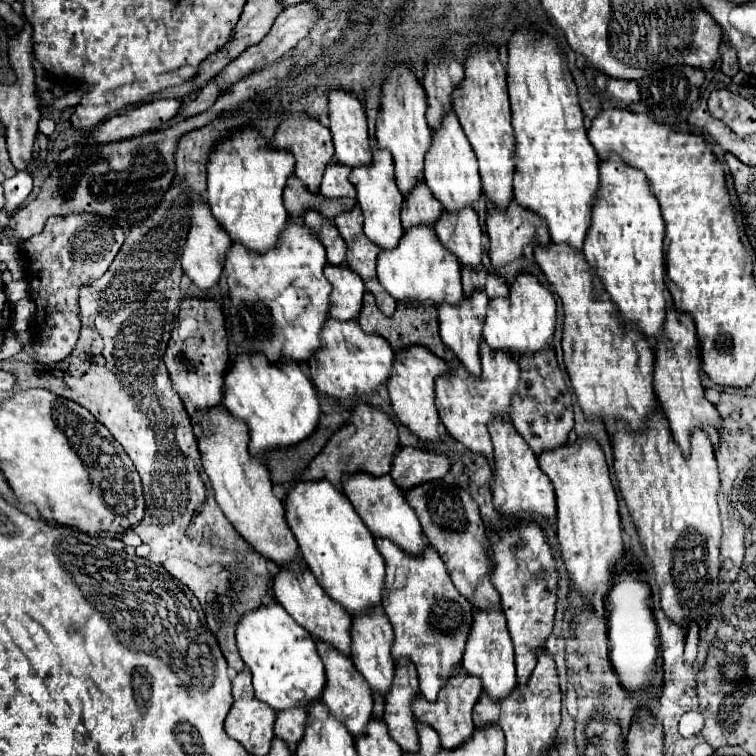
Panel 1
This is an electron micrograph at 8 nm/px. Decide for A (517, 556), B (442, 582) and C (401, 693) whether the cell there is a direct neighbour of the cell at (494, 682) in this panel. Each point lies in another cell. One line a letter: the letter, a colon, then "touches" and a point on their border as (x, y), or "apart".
A: touches (511, 642)
B: touches (468, 636)
C: apart

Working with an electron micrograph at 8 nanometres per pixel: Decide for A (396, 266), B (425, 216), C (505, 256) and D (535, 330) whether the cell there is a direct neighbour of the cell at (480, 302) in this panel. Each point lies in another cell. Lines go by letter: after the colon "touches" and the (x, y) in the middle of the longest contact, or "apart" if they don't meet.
A: touches (451, 303)
B: apart
C: apart
D: touches (484, 320)

